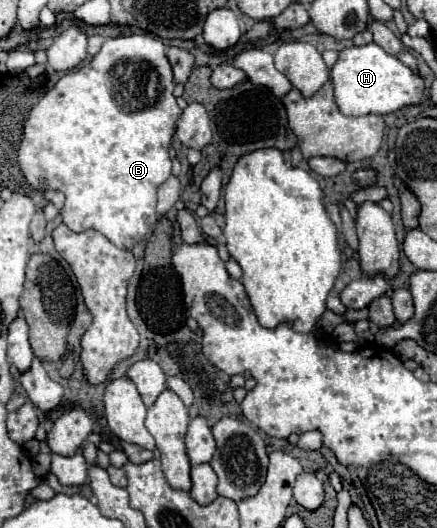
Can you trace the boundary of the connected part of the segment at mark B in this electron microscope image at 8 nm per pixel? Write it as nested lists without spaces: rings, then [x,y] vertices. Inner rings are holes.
[[[136,33],[136,35],[120,35],[120,37],[112,37],[106,39],[102,43],[102,49],[98,55],[94,55],[86,65],[66,73],[56,85],[54,89],[50,89],[30,111],[26,123],[24,123],[24,137],[18,149],[18,163],[20,169],[26,177],[26,181],[38,189],[38,191],[60,191],[66,195],[64,207],[60,211],[62,221],[76,233],[86,231],[86,229],[96,229],[100,231],[104,237],[108,237],[116,247],[120,249],[130,249],[132,245],[136,245],[142,237],[146,237],[148,233],[154,231],[156,223],[158,223],[158,213],[156,213],[156,191],[158,187],[172,175],[172,161],[168,157],[168,147],[172,145],[172,139],[176,135],[176,121],[182,115],[182,109],[176,103],[174,97],[174,75],[172,75],[172,67],[168,63],[166,57],[166,45],[158,39],[154,39],[148,33]]]

